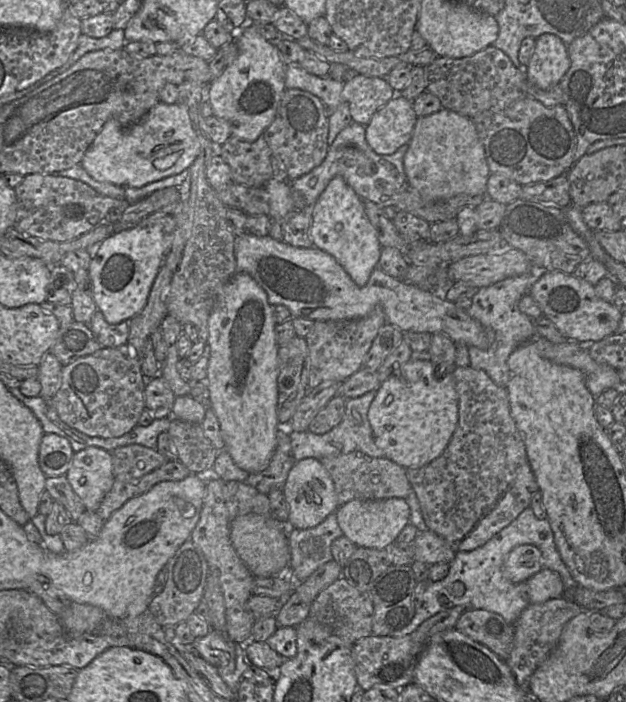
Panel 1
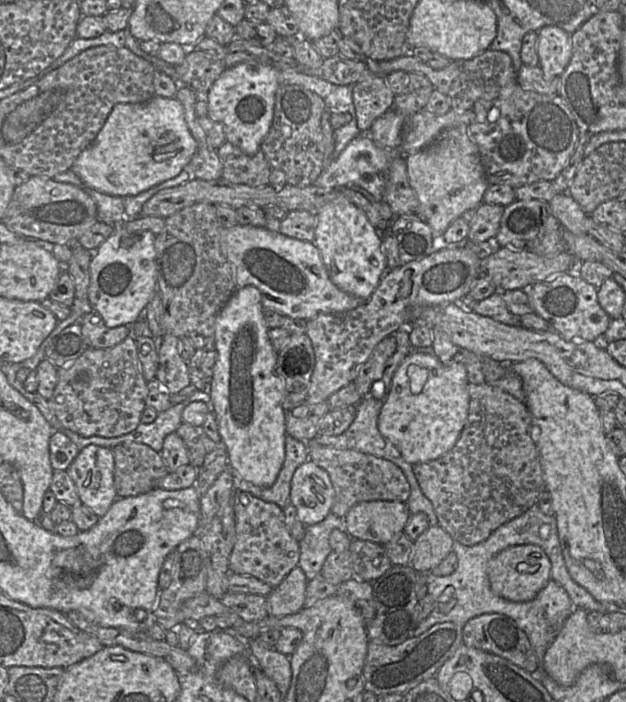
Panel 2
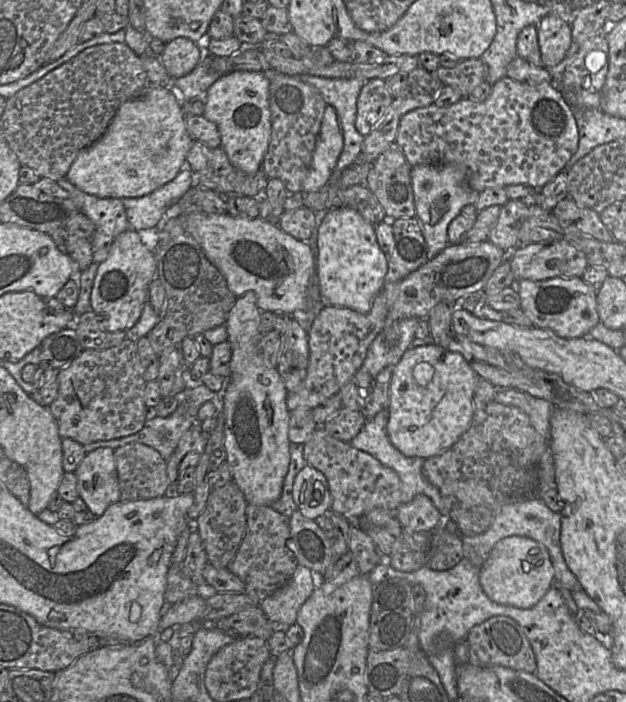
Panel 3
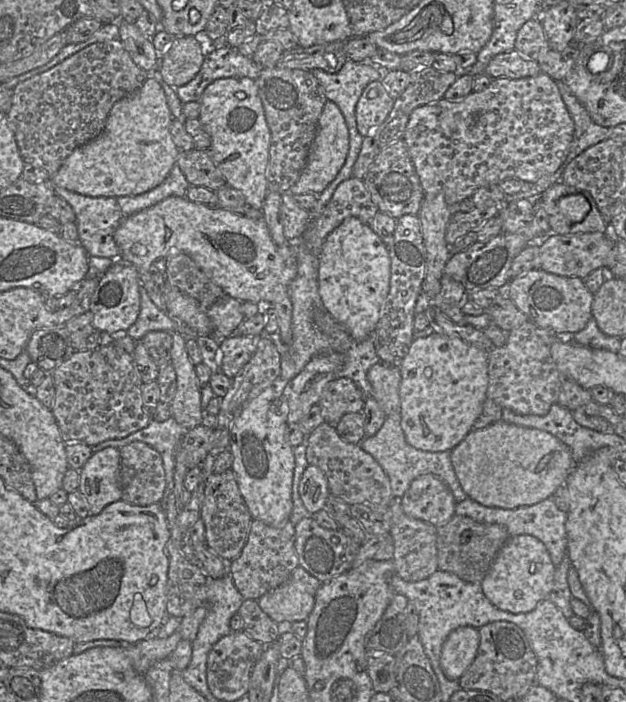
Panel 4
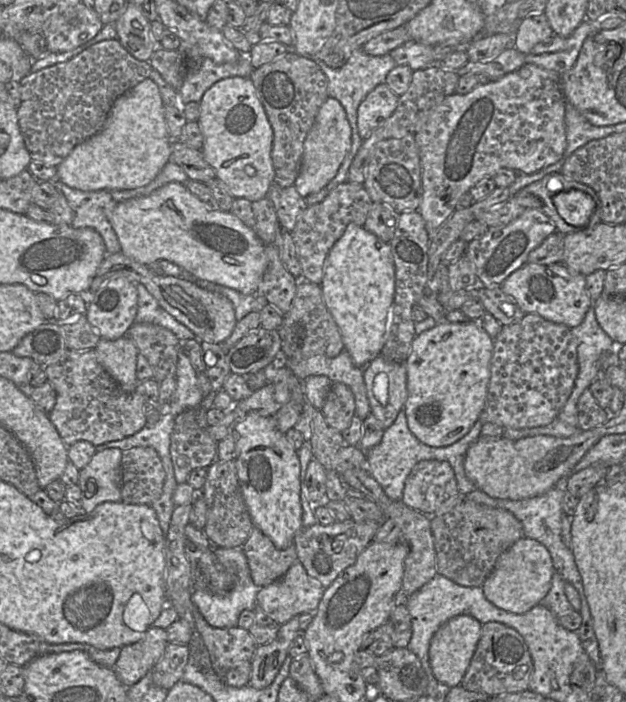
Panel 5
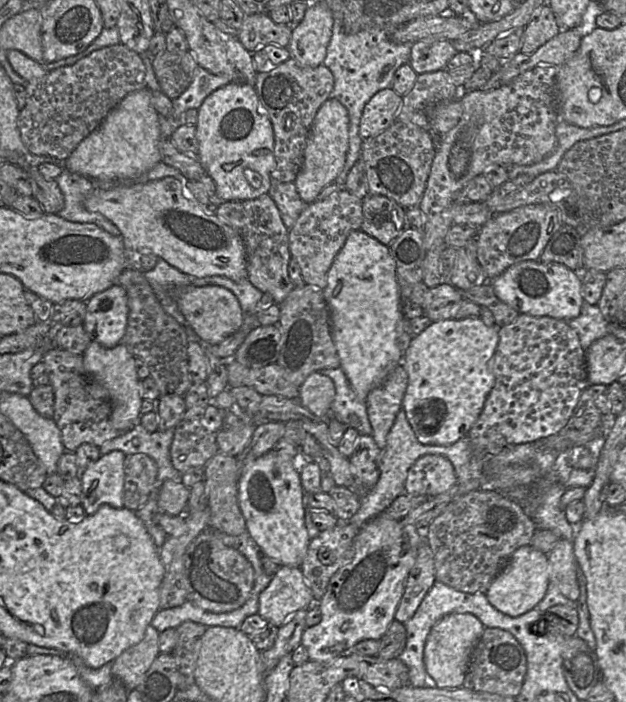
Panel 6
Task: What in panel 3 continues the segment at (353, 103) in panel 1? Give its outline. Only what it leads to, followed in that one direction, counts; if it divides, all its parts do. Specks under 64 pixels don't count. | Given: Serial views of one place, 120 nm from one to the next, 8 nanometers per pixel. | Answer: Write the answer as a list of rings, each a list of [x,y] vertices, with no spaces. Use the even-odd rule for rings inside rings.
[[[370,79],[362,87],[357,99],[355,126],[364,137],[382,120],[394,96],[382,79]]]

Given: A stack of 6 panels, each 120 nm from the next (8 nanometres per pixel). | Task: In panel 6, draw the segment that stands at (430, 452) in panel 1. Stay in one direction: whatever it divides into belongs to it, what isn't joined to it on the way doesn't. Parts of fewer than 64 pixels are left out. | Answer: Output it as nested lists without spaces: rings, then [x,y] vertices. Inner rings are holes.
[[[480,317],[435,321],[413,337],[402,359],[402,365],[408,375],[403,409],[420,443],[451,445],[468,434],[495,384],[492,361],[498,342],[499,328],[496,325],[486,325]]]

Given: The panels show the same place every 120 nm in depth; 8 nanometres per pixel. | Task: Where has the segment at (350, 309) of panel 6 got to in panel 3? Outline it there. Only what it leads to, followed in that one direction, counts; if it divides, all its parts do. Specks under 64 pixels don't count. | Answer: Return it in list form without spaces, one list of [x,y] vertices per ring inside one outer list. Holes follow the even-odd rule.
[[[349,207],[327,211],[316,242],[316,278],[326,305],[368,313],[375,297],[383,290],[387,272],[387,256],[379,246],[375,225]]]

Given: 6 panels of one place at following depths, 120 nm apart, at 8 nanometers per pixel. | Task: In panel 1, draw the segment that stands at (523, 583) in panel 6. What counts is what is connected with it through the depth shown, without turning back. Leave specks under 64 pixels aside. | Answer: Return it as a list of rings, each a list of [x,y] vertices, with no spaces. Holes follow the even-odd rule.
[[[531,544],[515,547],[506,557],[503,574],[512,583],[520,583],[543,568],[540,550]]]

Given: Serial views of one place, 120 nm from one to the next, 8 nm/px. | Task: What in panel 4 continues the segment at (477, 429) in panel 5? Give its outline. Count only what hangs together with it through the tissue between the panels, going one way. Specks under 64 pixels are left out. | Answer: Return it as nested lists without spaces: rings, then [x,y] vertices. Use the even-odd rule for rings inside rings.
[[[400,411],[386,416],[380,430],[371,437],[365,437],[359,445],[383,468],[390,480],[391,490],[395,499],[401,499],[410,487],[411,482],[424,474],[433,474],[442,480],[451,490],[456,503],[466,498],[456,477],[451,462],[450,451],[429,452],[416,449],[408,444],[401,427]]]

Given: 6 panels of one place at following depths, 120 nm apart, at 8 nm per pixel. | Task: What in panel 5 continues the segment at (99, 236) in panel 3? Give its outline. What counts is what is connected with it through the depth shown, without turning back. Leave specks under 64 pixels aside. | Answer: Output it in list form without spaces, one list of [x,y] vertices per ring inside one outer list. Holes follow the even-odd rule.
[[[53,180],[56,188],[66,197],[74,212],[73,228],[89,227],[103,238],[107,254],[120,252],[121,246],[110,223],[111,212],[116,205],[109,191],[85,192]]]

